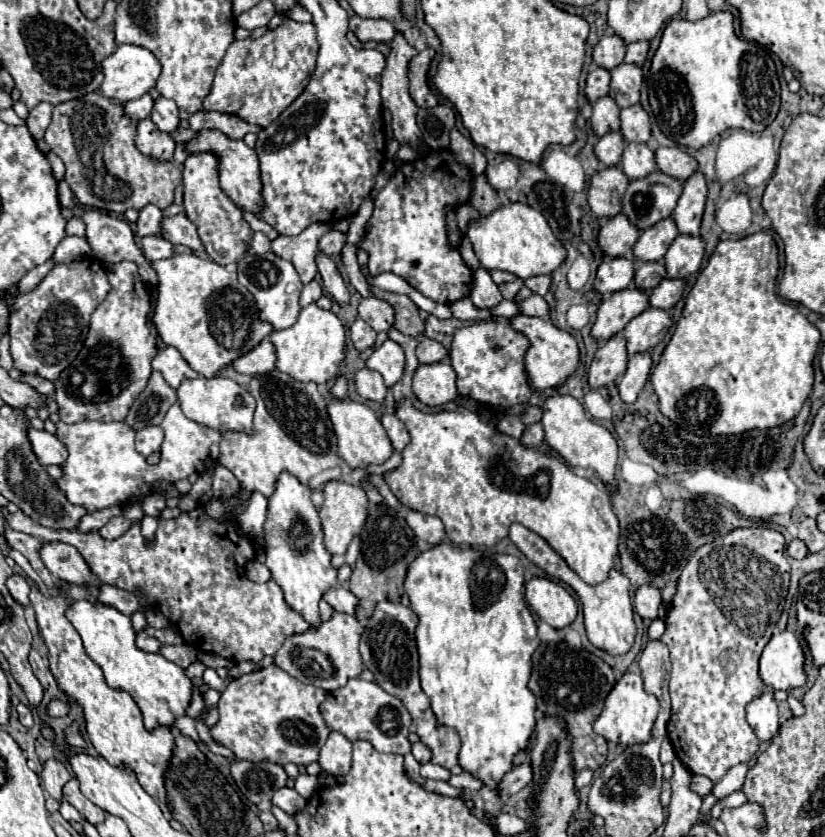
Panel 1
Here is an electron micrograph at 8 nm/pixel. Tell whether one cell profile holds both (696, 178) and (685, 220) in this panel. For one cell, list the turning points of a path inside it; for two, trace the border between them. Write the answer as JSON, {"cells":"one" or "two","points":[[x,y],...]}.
{"cells":"one","points":[[682,212]]}

